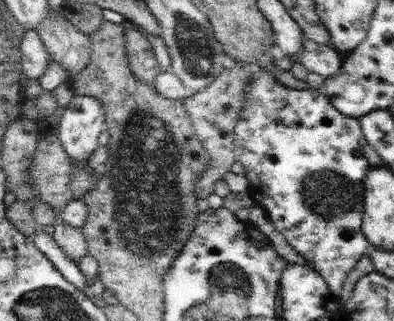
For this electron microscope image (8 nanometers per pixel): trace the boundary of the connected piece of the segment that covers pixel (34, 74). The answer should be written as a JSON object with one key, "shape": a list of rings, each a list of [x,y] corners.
{"shape":[[[25,29],[21,40],[21,66],[25,77],[38,81],[47,72],[51,60],[35,29]]]}

